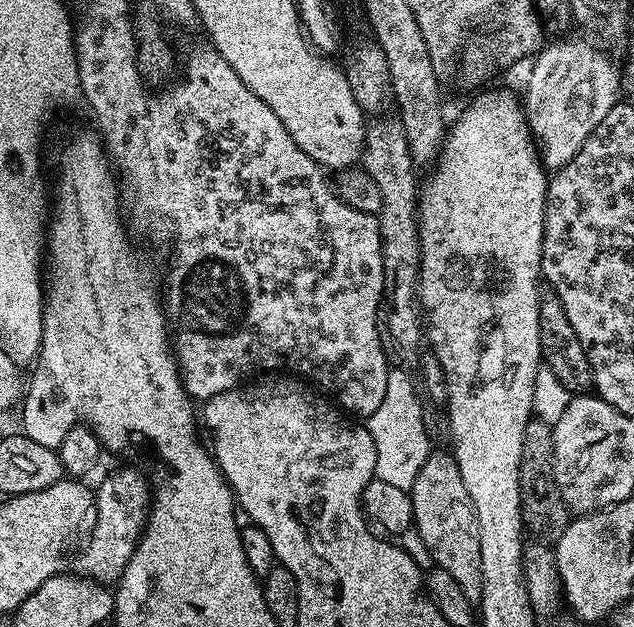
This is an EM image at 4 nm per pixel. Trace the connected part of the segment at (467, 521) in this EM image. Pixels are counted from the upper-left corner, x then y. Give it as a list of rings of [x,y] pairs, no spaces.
[[[432,451],[425,466],[421,466],[421,474],[417,474],[417,482],[409,489],[409,495],[413,528],[427,547],[434,567],[445,570],[445,574],[451,575],[457,586],[465,590],[468,598],[478,601],[483,588],[481,530],[477,526],[469,490],[465,490],[465,482],[461,482],[461,470],[454,455],[450,451]]]

